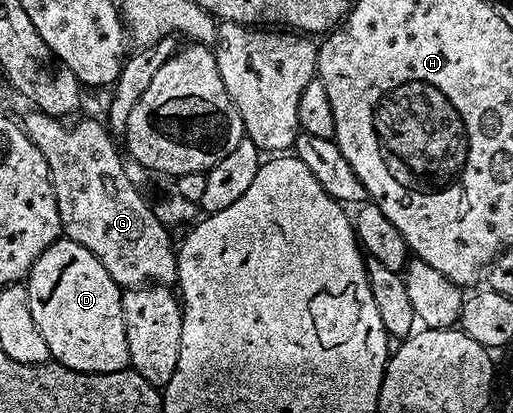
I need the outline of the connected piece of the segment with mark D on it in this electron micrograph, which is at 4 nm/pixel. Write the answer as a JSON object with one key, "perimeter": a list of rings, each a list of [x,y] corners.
{"perimeter":[[[58,238],[37,258],[25,277],[29,311],[49,346],[51,360],[78,372],[121,372],[130,365],[125,342],[123,292],[85,246]]]}

